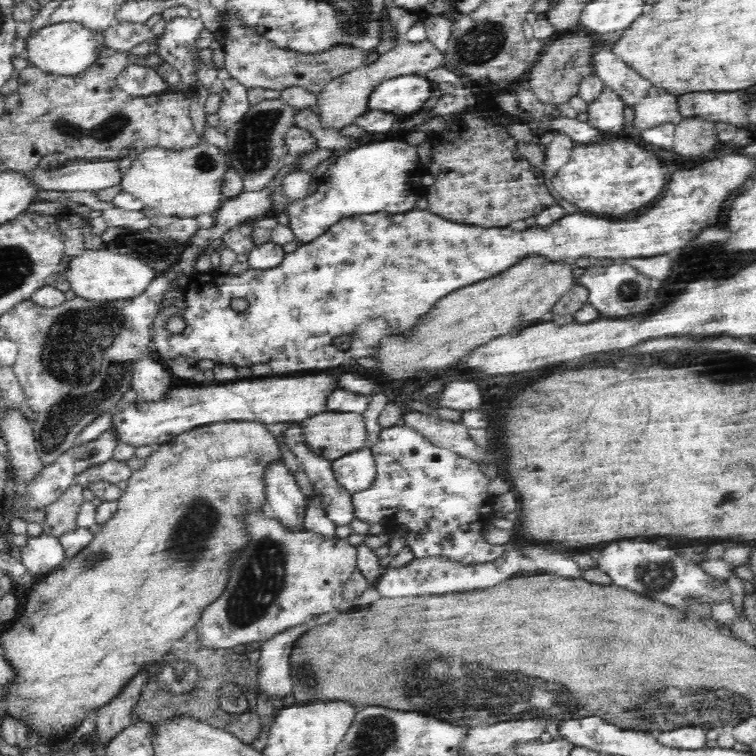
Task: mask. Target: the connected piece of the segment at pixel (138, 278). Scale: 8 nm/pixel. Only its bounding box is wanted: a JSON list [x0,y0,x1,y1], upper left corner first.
[61,248,156,303]

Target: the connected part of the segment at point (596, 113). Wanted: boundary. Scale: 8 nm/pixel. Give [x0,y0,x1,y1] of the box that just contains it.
[589,85,625,132]

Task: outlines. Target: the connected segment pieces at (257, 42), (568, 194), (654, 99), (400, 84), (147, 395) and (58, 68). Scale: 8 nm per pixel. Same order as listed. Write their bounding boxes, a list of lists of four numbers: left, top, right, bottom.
[[217,7,366,99],[550,139,670,219],[632,88,683,132],[369,73,439,118],[130,356,172,399],[23,23,102,76]]

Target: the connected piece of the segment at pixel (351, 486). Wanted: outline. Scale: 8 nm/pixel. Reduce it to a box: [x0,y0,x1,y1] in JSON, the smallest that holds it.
[330,447,375,493]

